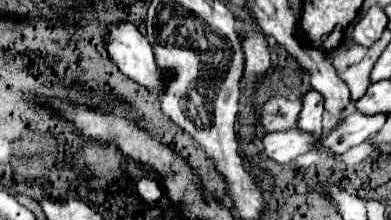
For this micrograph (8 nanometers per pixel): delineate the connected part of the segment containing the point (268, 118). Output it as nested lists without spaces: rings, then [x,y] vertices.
[[[273,97],[263,105],[259,121],[267,131],[289,131],[297,125],[301,107],[303,103],[299,99],[287,101],[283,97]]]

